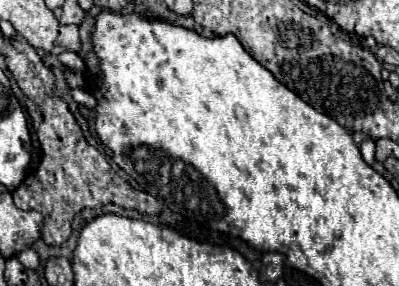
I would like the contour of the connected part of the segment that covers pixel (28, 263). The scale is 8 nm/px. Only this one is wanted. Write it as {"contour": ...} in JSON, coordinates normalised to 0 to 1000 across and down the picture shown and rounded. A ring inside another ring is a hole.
{"contour":[[[70,867],[70,874],[50,881],[40,902],[60,923],[60,937],[80,937],[80,944],[90,944],[90,937],[95,937],[95,923],[100,923],[100,895],[95,895],[80,867]]]}

